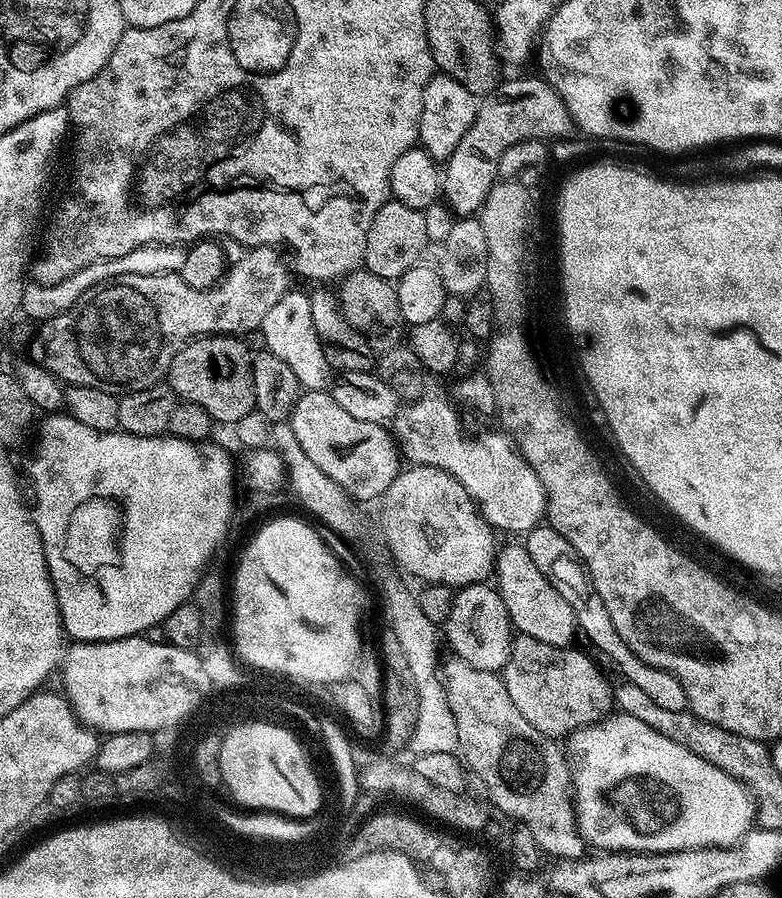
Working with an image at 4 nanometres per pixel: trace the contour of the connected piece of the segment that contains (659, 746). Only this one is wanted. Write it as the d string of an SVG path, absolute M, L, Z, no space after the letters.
M612 714L591 728L583 728L572 734L571 743L576 743L576 760L574 756L574 802L576 820L580 826L580 835L593 849L609 852L685 852L688 848L731 848L740 843L749 832L753 831L754 821L758 816L758 808L754 797L745 785L735 780L730 774L723 772L718 766L706 762L706 758L698 758L686 746L678 742L670 742L666 734L658 734L658 730L650 730L646 722L638 722L638 718L630 718L623 714Z

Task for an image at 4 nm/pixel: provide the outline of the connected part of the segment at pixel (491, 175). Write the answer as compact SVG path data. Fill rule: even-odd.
M543 78L536 80L512 80L505 83L505 100L500 100L501 93L494 91L477 103L476 117L466 130L462 142L450 154L442 172L442 196L457 213L457 217L475 217L479 213L487 195L500 176L502 154L514 142L523 140L543 140L553 142L574 132L572 115L562 102L562 98Z

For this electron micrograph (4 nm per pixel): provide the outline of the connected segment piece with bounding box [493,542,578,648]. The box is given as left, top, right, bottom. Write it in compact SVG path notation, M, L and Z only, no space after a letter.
M523 543L503 545L497 551L493 571L497 592L510 614L513 629L519 635L537 638L540 642L559 648L569 647L573 643L572 638L578 630L573 607L538 569L536 560L530 557Z

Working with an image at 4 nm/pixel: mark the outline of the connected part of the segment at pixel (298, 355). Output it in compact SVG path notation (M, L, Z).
M290 290L270 310L266 310L266 318L262 318L258 331L266 338L267 351L278 354L294 378L298 378L301 389L309 392L323 392L333 383L334 369L326 358L323 342L318 338L318 330L314 330L314 317L310 315L310 295L307 291Z

